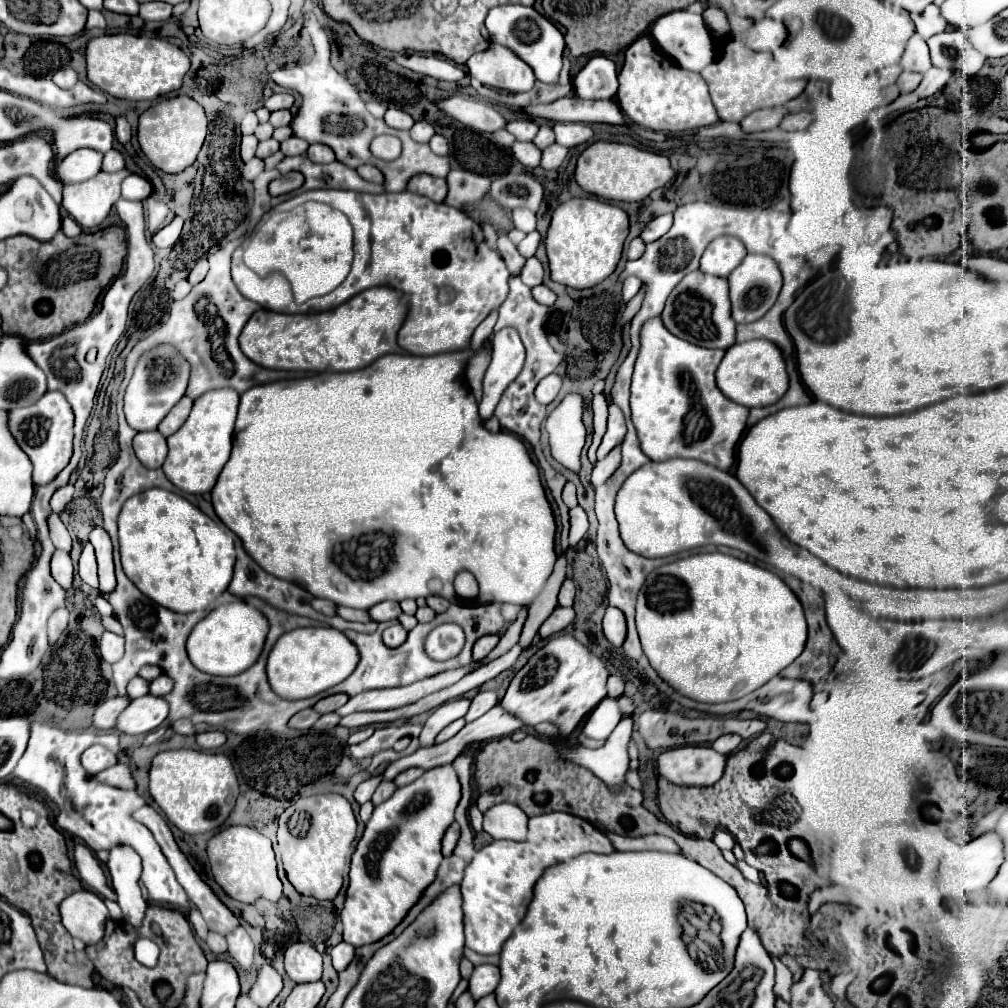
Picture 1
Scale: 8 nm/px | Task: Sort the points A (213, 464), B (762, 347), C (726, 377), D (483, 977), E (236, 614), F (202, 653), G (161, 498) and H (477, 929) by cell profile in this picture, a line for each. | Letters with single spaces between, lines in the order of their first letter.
A
B C
D
E F
G
H

